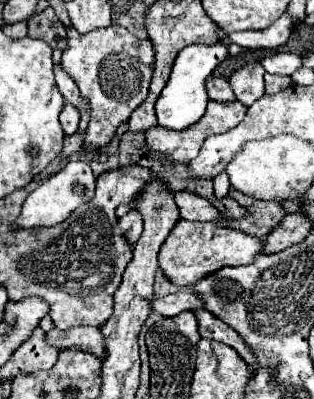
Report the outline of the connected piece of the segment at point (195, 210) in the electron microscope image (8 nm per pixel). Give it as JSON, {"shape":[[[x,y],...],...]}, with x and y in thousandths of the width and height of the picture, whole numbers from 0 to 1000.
{"shape":[[[576,476],[557,486],[564,521],[576,531],[576,546],[621,551],[621,556],[685,556],[704,546],[697,526],[672,511],[672,501],[627,491],[621,481]]]}

